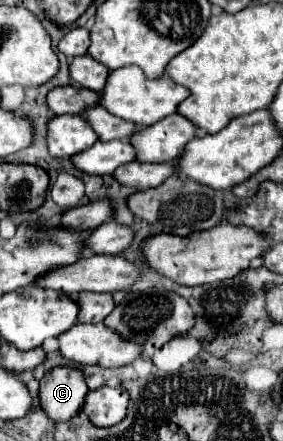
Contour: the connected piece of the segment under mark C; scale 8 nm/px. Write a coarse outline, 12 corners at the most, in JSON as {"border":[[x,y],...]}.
{"border":[[56,367],[40,381],[50,419],[74,417],[88,393],[82,369]]}

